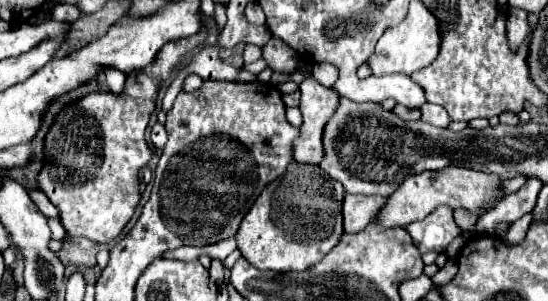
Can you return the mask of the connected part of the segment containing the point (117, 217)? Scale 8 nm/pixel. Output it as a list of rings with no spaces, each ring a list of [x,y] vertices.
[[[202,26],[200,32],[190,38],[182,38],[182,40],[164,44],[164,48],[156,54],[154,62],[150,62],[150,66],[128,74],[122,96],[118,96],[110,90],[108,92],[96,90],[96,92],[90,92],[84,98],[76,100],[74,104],[64,106],[56,114],[56,118],[44,138],[44,162],[42,162],[42,170],[38,172],[38,186],[48,196],[48,200],[60,210],[60,222],[66,228],[68,236],[74,236],[74,238],[82,236],[82,238],[94,240],[98,244],[106,244],[124,230],[126,222],[134,214],[136,204],[140,202],[138,174],[152,160],[152,150],[148,148],[144,134],[148,128],[150,114],[154,112],[154,100],[156,100],[160,82],[172,76],[172,72],[182,64],[182,58],[188,52],[204,46],[208,34],[210,34],[210,30],[206,26]]]

